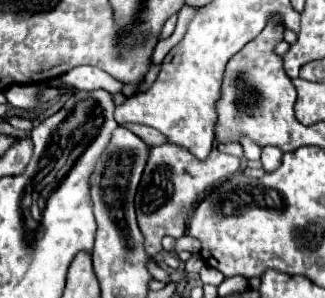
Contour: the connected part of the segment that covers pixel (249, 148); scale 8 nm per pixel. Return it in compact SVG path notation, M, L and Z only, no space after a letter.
M242 137L240 143L242 143L242 147L244 147L244 157L246 157L248 161L258 161L258 159L260 159L262 149L260 149L256 143L252 143L248 137Z

